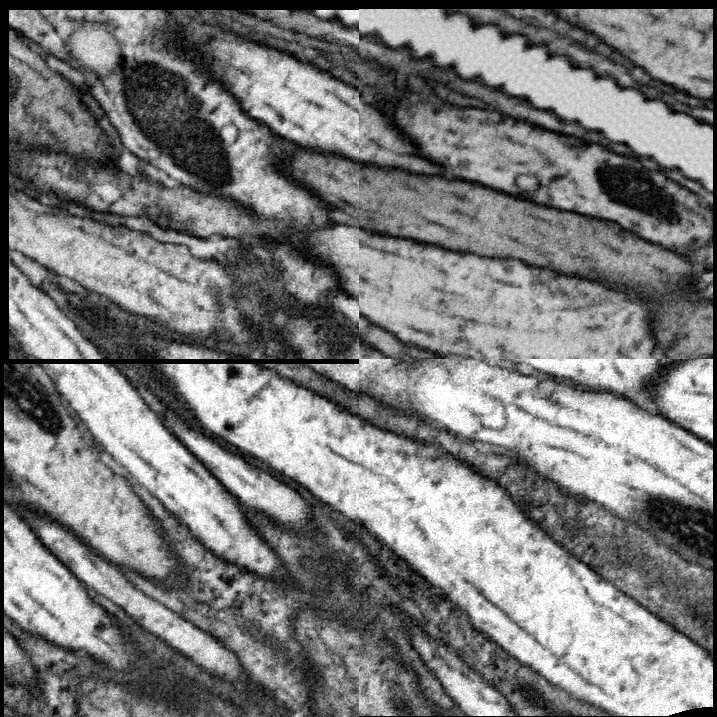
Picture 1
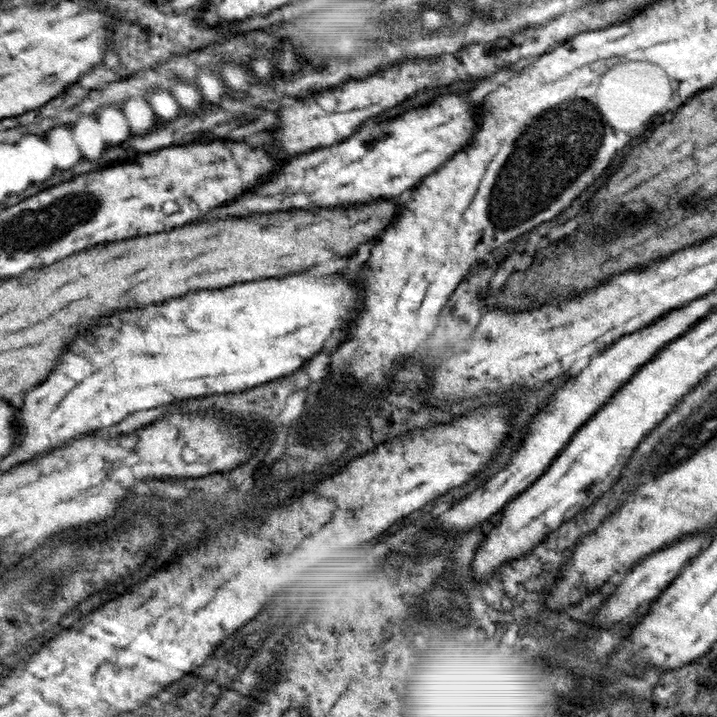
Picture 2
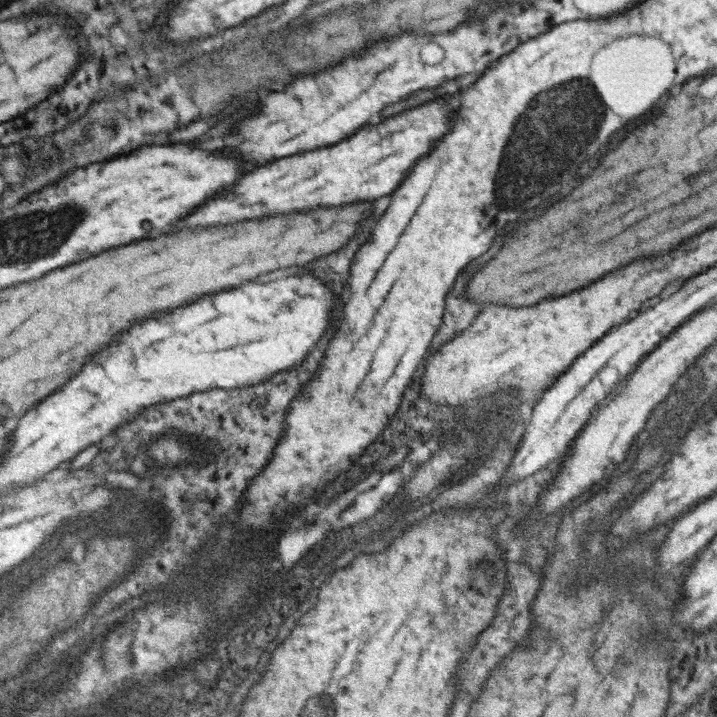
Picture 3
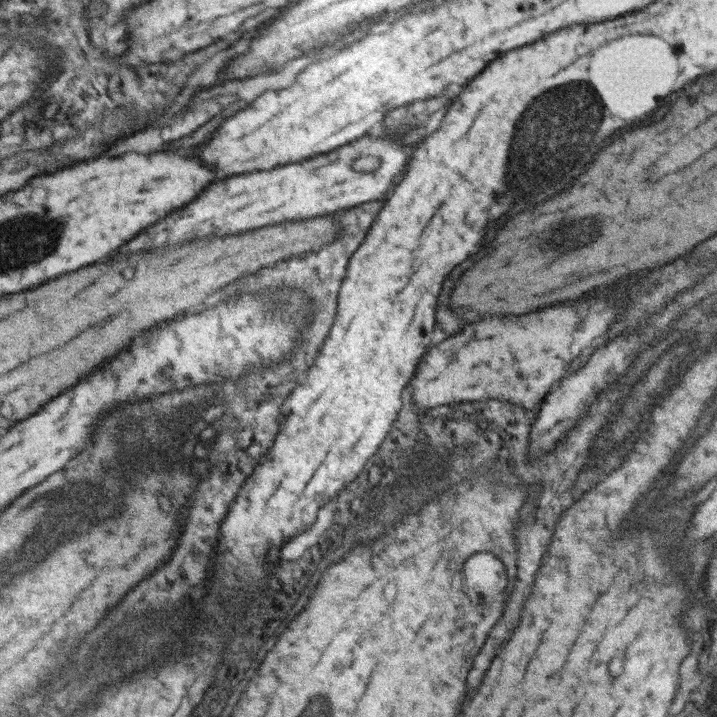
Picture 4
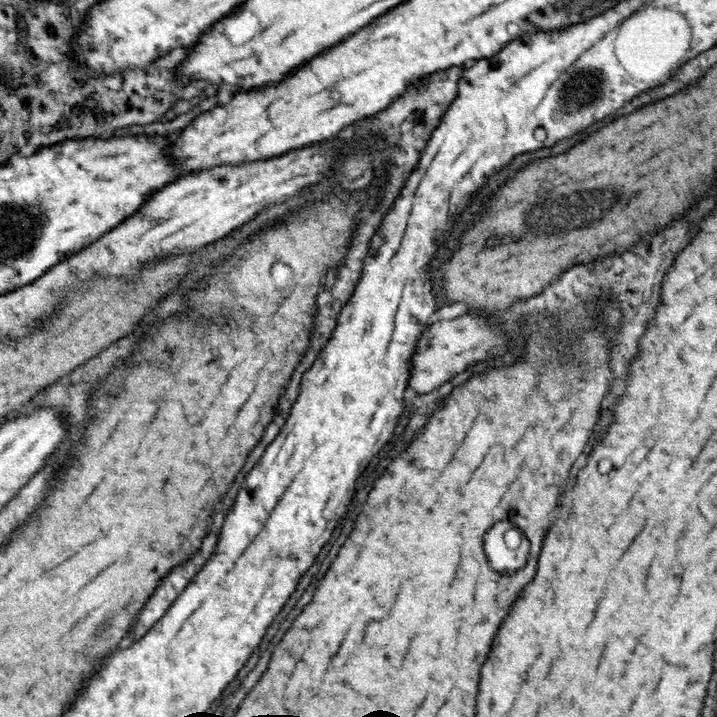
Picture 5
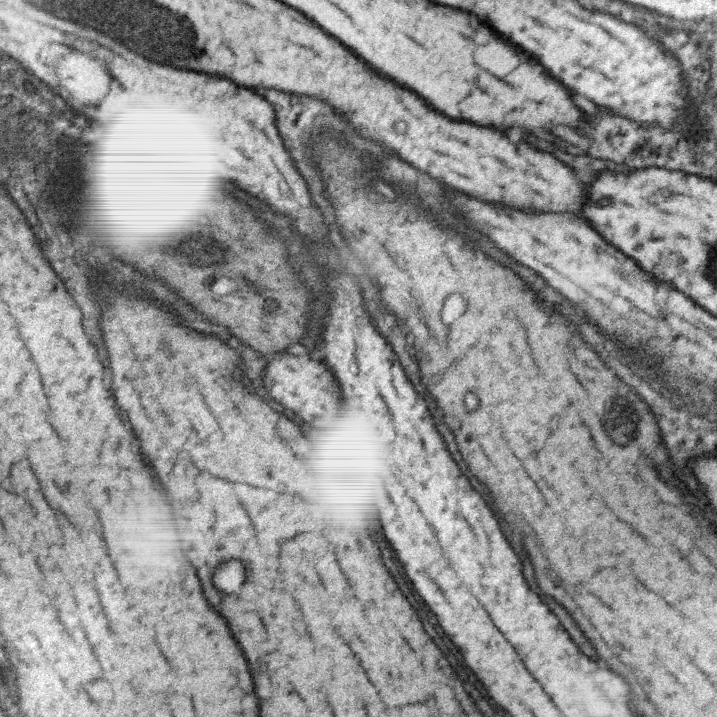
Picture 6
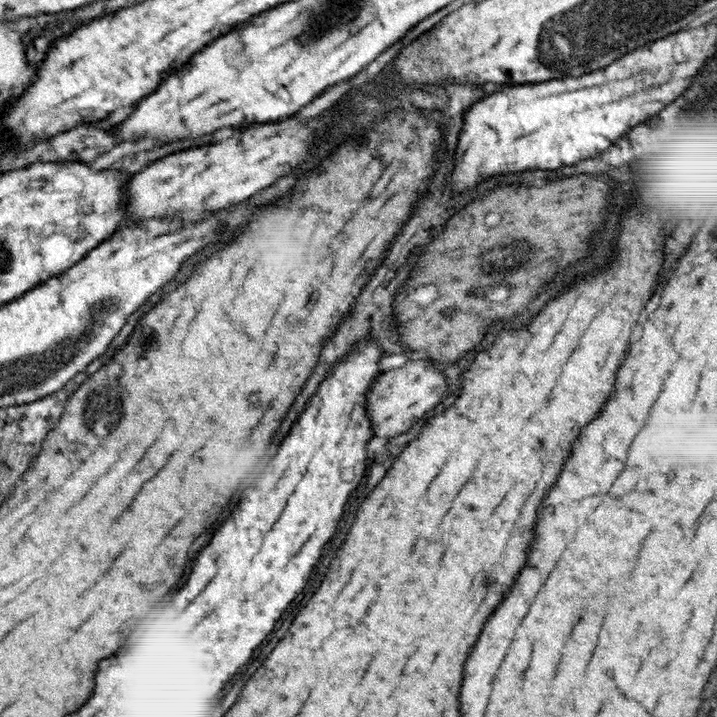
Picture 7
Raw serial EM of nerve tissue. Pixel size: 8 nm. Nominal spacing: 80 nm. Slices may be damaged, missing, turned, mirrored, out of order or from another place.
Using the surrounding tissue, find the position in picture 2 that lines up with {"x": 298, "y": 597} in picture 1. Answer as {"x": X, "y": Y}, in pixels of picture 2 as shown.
{"x": 398, "y": 636}

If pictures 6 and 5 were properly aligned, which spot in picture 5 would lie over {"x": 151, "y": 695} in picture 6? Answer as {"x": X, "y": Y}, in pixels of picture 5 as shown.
{"x": 586, "y": 665}

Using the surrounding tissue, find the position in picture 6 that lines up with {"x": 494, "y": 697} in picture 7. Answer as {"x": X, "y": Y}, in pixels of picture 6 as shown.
{"x": 217, "y": 693}

